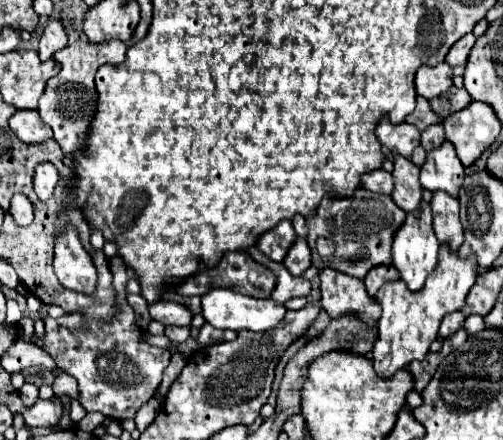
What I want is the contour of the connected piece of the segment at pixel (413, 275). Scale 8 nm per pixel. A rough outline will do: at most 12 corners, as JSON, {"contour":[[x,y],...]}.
{"contour":[[426,202],[394,234],[392,266],[408,290],[434,270],[438,238]]}

